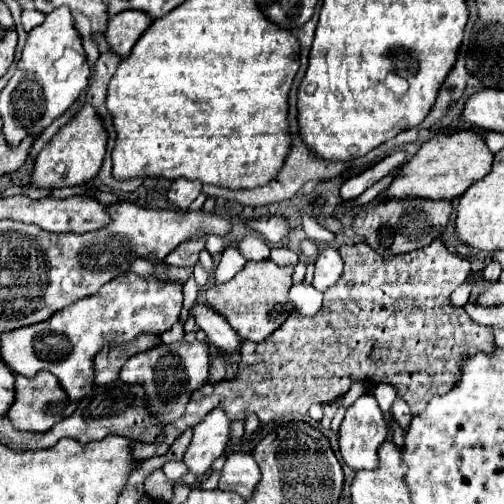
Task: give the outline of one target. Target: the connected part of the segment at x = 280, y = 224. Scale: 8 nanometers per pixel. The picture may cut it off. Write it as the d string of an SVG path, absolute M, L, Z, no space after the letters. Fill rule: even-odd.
M262 217L258 221L250 221L248 227L260 231L264 235L264 239L268 239L274 245L280 243L288 233L288 225L286 225L284 217Z

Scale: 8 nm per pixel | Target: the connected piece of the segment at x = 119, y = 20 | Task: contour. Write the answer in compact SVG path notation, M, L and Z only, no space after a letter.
M124 11L118 17L114 15L108 21L108 29L104 31L104 37L110 43L110 51L126 57L150 23L152 19L142 11Z

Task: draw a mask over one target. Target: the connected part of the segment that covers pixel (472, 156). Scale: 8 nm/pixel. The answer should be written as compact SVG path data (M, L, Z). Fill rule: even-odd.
M458 131L452 135L438 135L424 143L420 151L398 171L392 183L384 189L382 201L404 197L428 197L434 201L452 201L460 197L470 183L482 179L492 165L492 153L482 137L472 131Z

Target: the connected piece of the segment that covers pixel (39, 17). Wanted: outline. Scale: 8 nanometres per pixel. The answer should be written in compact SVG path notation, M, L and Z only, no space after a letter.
M26 9L26 11L22 11L22 27L24 27L26 31L34 29L34 27L40 25L42 21L44 21L44 13L40 13L40 11L36 11L36 9Z

